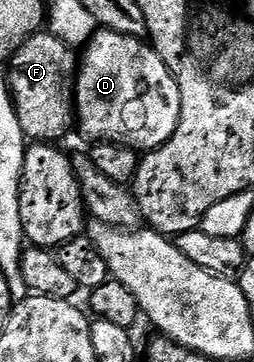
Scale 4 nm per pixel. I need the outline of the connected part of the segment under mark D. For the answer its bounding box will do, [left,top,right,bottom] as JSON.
[72,28,180,151]

